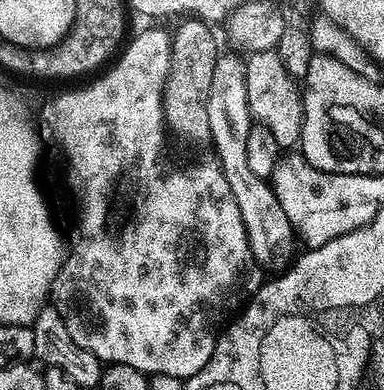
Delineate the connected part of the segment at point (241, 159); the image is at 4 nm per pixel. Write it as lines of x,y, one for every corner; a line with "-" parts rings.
219,54
216,69
212,69
212,89
208,89
208,129
209,142
214,143
216,162
228,181
228,189
240,205
240,217
248,233
248,245
256,259
265,261
278,255
293,239
296,239
294,226
284,213
277,193
267,180
252,173
247,160
248,137
252,130
252,120
248,109
248,85
246,84
246,64
243,56

